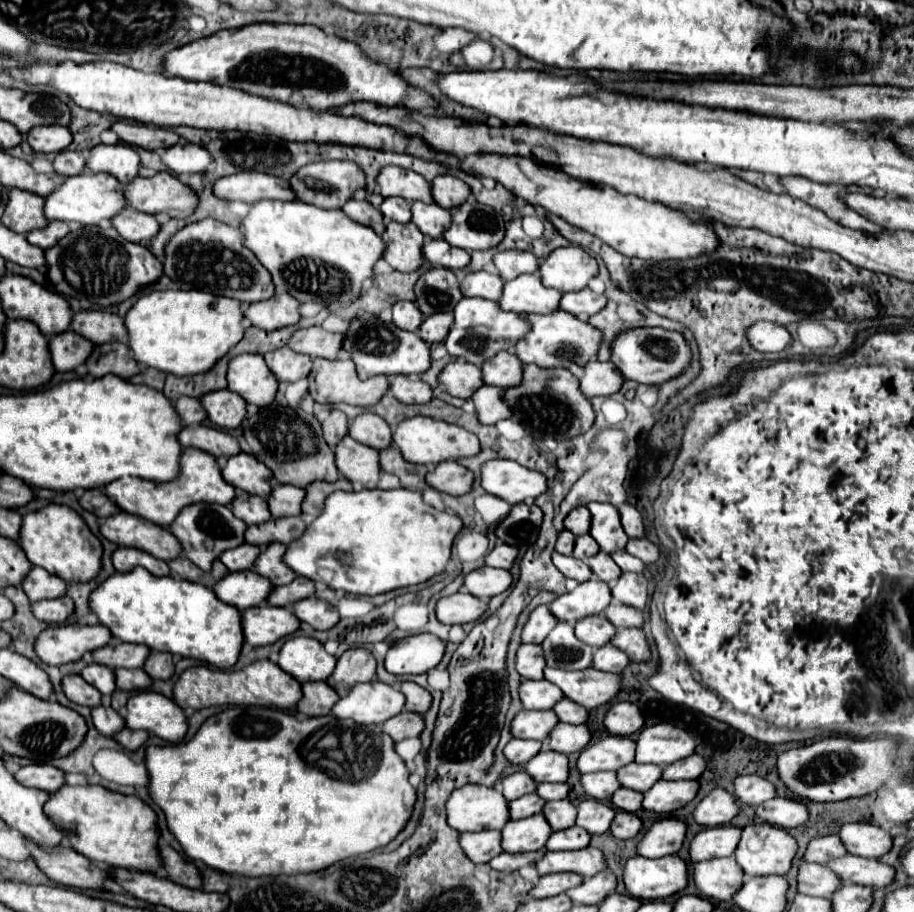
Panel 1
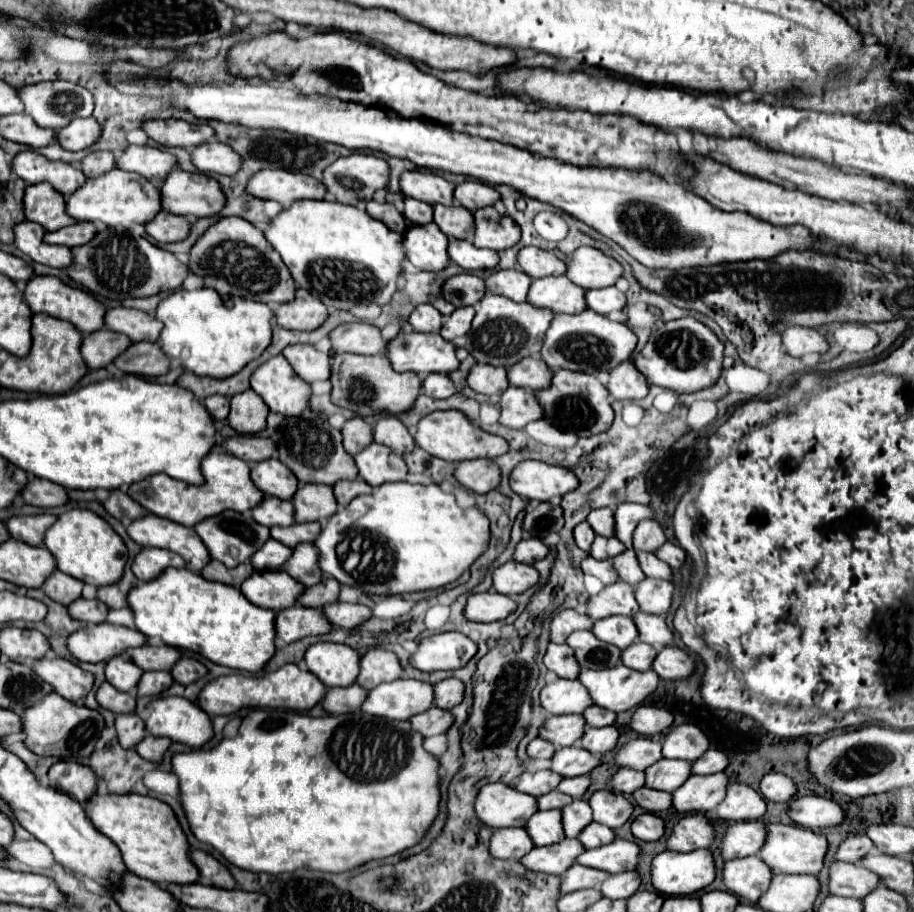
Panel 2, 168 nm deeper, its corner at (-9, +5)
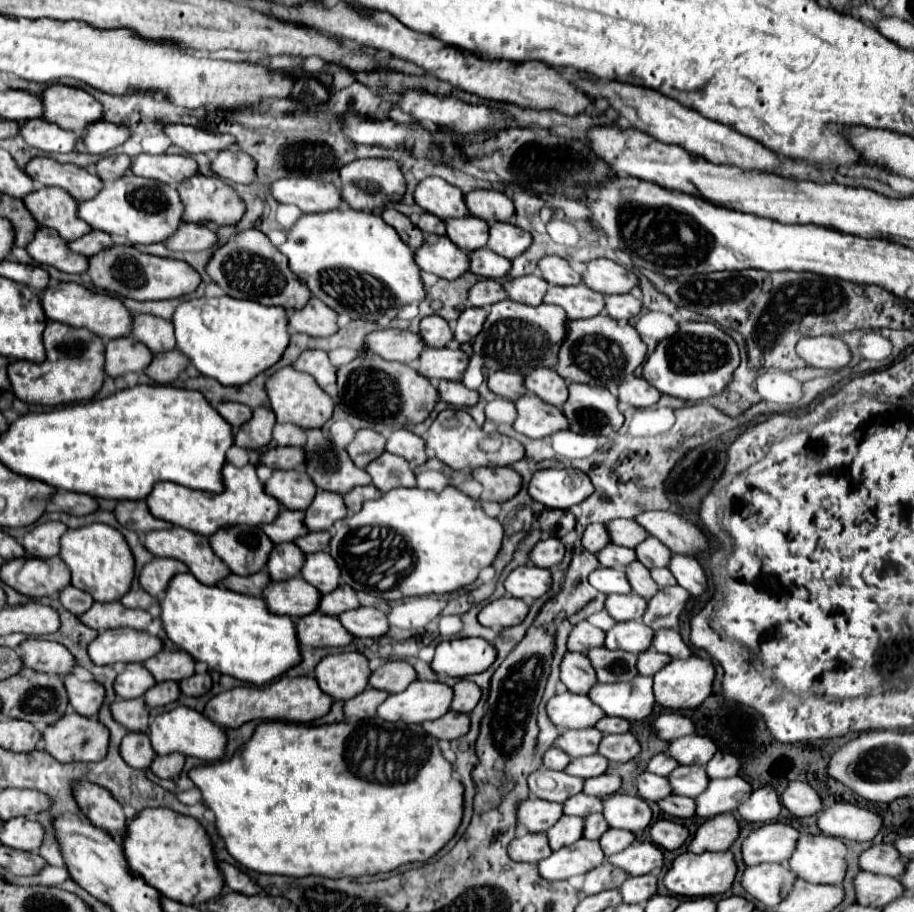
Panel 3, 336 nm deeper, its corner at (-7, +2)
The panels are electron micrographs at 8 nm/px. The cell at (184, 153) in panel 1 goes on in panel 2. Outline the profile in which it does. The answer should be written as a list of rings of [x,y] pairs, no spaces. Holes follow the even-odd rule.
[[[208,140],[194,148],[192,164],[200,172],[214,172],[214,174],[226,174],[232,176],[240,168],[240,156],[226,144],[220,144],[216,140]]]

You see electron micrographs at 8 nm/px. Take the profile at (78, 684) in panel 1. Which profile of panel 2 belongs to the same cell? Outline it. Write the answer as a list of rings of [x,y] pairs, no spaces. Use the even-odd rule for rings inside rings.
[[[102,682],[100,688],[96,690],[96,702],[114,712],[114,714],[128,714],[128,712],[134,712],[134,706],[136,706],[136,698],[134,694],[130,692],[120,692],[116,690],[112,684],[108,682]]]

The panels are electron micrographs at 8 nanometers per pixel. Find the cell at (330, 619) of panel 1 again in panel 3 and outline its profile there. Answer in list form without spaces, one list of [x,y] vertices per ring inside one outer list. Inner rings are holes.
[[[358,607],[342,613],[338,619],[354,637],[382,637],[390,629],[386,613],[376,607]]]

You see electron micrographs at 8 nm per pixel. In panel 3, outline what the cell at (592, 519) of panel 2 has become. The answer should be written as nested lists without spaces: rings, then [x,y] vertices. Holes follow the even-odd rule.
[[[614,519],[606,527],[612,537],[612,543],[632,547],[632,549],[648,537],[648,531],[642,525],[638,525],[638,521],[634,519]]]

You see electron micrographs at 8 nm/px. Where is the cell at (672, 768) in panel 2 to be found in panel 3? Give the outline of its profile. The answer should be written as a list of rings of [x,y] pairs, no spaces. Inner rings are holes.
[[[680,765],[676,773],[668,777],[672,789],[676,795],[686,795],[686,797],[698,797],[700,793],[706,791],[710,777],[704,767],[700,765]]]

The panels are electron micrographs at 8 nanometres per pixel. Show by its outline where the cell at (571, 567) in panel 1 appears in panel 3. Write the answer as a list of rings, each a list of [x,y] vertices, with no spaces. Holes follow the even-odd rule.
[[[598,567],[594,573],[590,573],[590,585],[596,587],[600,593],[606,593],[606,595],[632,593],[632,587],[628,583],[624,569]]]

